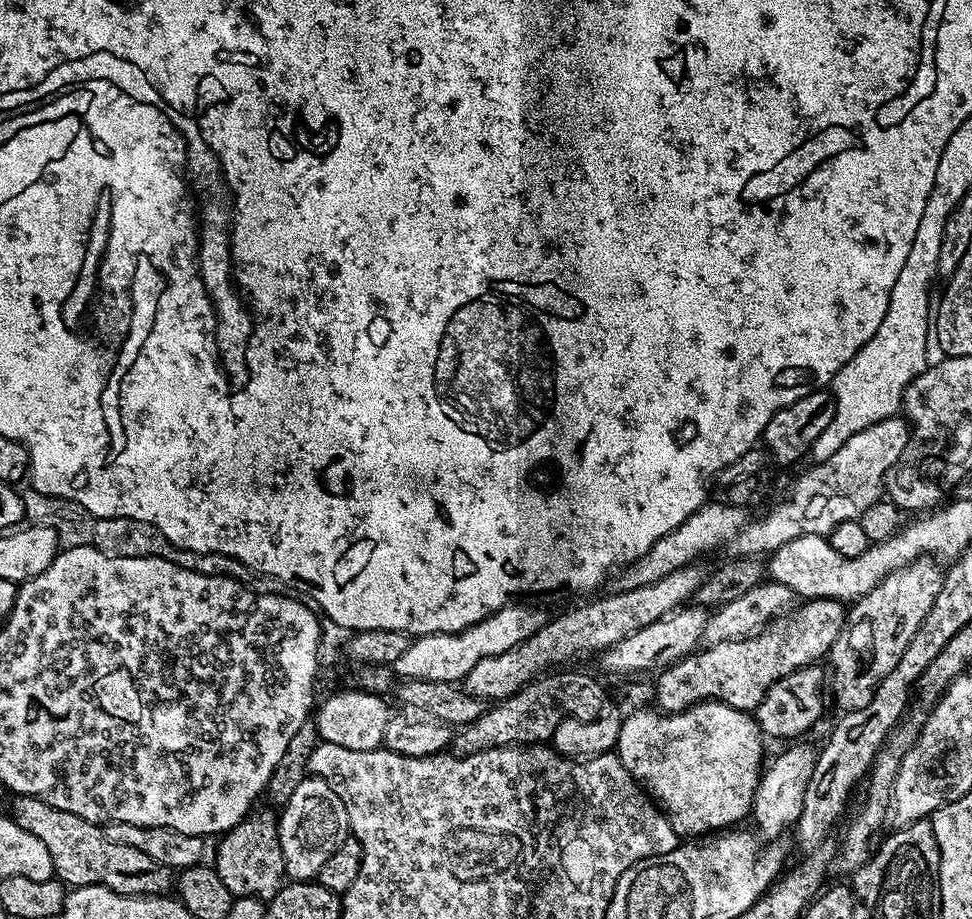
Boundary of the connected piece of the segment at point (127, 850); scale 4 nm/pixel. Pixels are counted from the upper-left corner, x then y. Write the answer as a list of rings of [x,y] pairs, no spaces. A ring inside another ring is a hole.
[[[21,796],[13,801],[10,809],[12,819],[22,826],[22,830],[30,830],[34,838],[39,838],[46,845],[54,862],[55,879],[65,885],[77,889],[101,884],[123,896],[158,896],[173,887],[173,869],[159,864],[134,846],[115,839],[112,841],[101,825],[86,822],[78,818],[78,814],[58,810],[33,796]]]

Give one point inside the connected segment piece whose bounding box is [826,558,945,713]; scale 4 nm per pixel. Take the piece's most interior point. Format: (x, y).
(878, 627)

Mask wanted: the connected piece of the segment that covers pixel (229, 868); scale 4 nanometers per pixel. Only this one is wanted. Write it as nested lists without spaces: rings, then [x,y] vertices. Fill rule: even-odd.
[[[253,811],[240,821],[230,832],[219,837],[214,867],[233,897],[255,896],[267,902],[286,880],[280,829],[275,815],[268,812]]]

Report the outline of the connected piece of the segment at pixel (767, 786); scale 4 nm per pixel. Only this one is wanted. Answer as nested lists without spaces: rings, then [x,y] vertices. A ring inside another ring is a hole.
[[[792,742],[785,752],[780,752],[763,769],[760,784],[756,788],[756,796],[752,799],[751,819],[756,819],[755,831],[764,838],[780,838],[784,831],[795,825],[798,814],[802,814],[802,798],[806,798],[806,786],[810,786],[810,778],[816,765],[815,747],[804,742]]]

